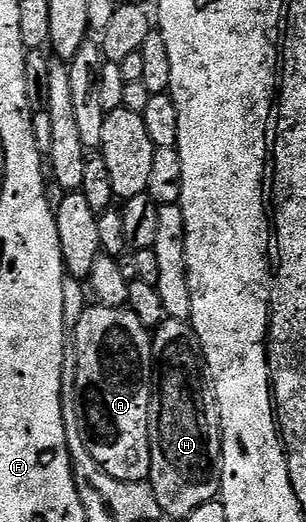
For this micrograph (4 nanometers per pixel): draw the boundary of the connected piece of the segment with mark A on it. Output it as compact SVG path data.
M92 304L92 309L87 309L79 317L79 322L73 325L73 345L79 348L79 366L75 369L74 388L79 390L79 403L83 406L81 428L87 439L87 446L93 455L93 459L113 479L122 481L146 482L151 476L151 451L153 448L153 406L157 401L157 366L155 363L155 346L153 344L153 333L149 326L138 317L137 313L130 307L118 309L108 305Z

